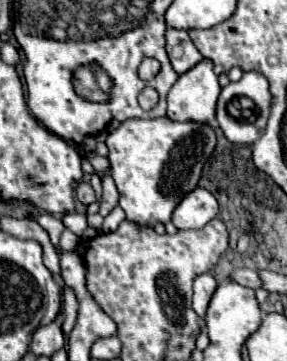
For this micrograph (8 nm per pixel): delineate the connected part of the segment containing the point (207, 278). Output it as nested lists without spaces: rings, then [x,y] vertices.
[[[204,273],[200,277],[194,279],[194,311],[204,317],[206,315],[206,307],[208,307],[208,299],[212,297],[212,293],[216,291],[216,279],[210,273]]]

